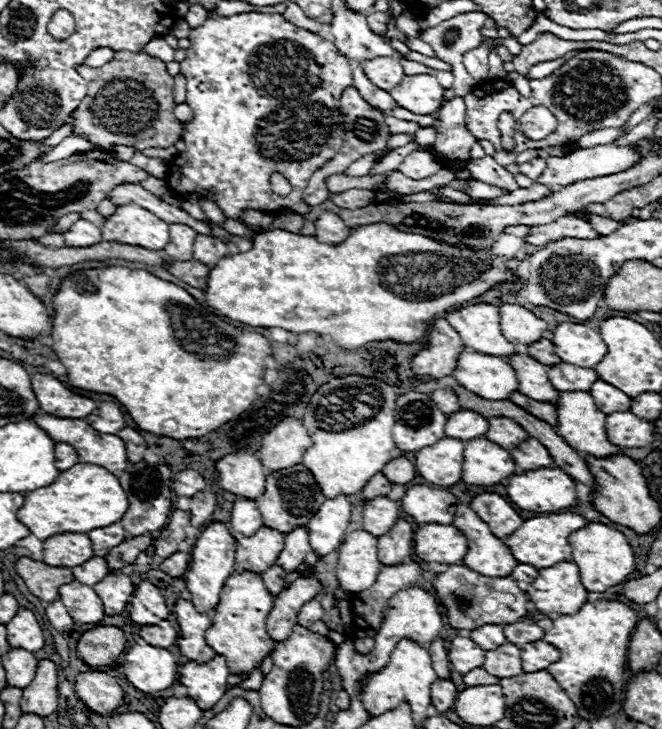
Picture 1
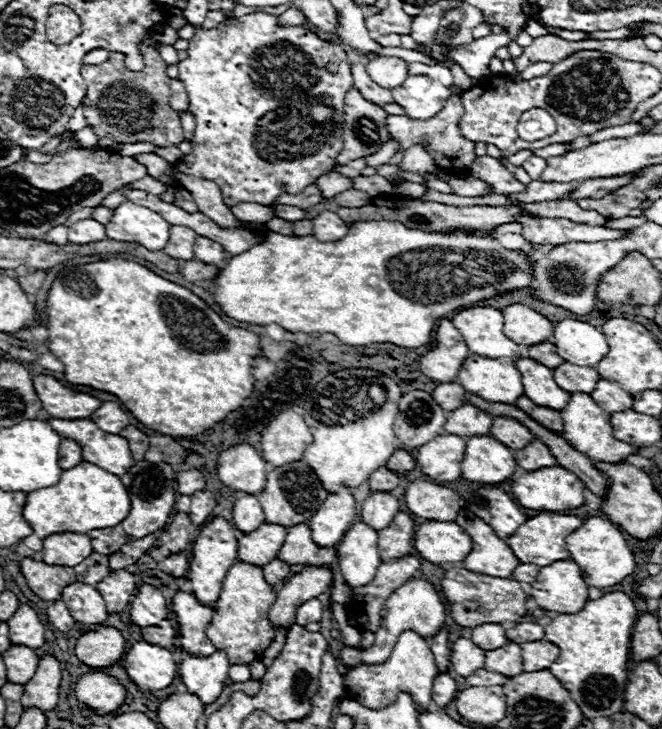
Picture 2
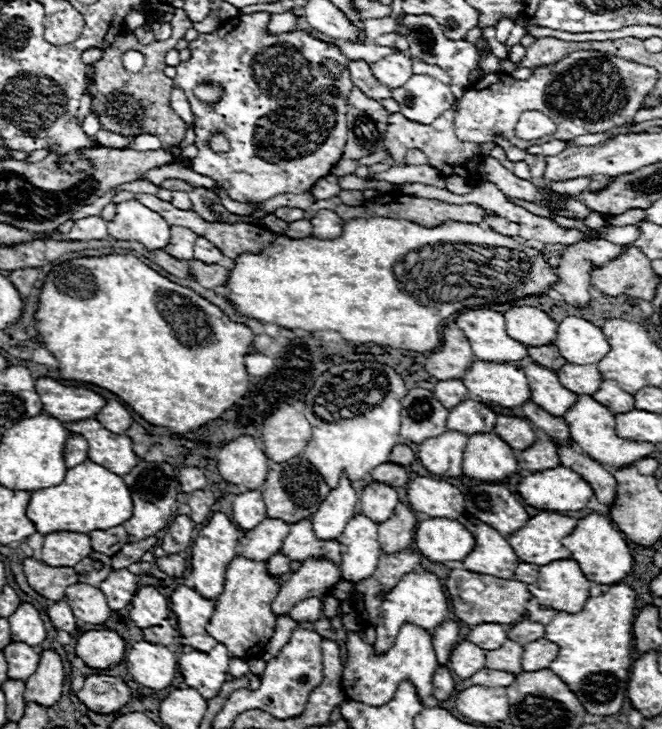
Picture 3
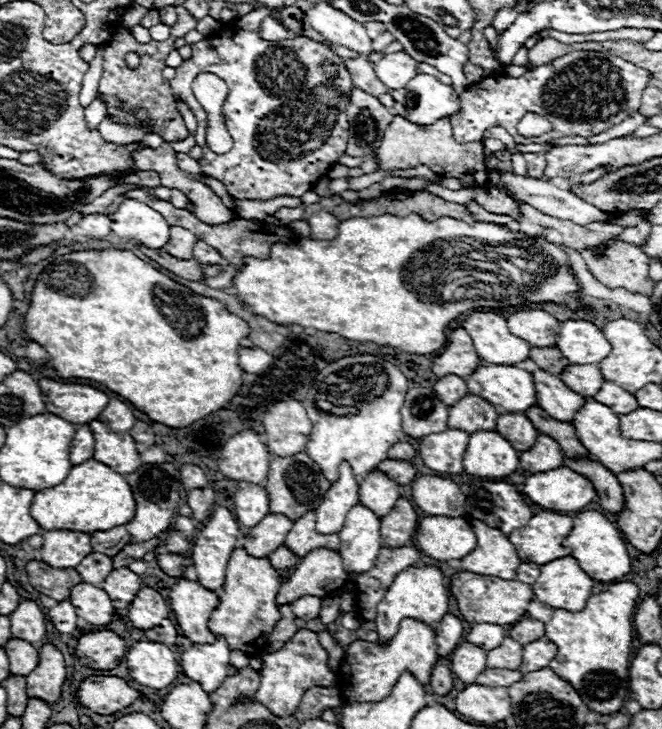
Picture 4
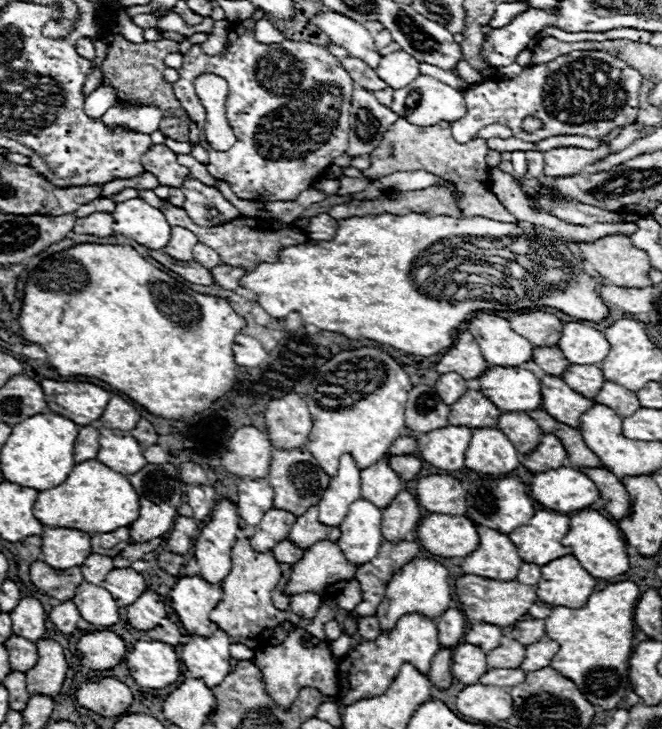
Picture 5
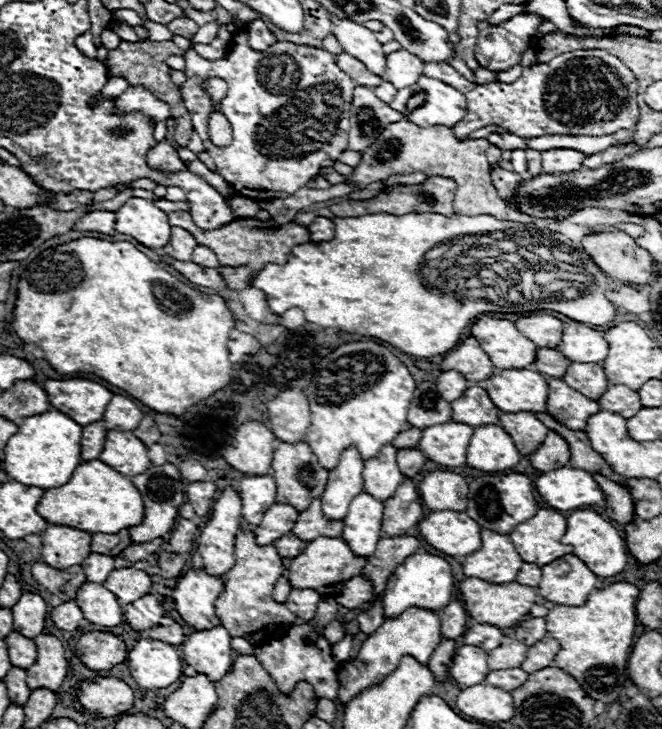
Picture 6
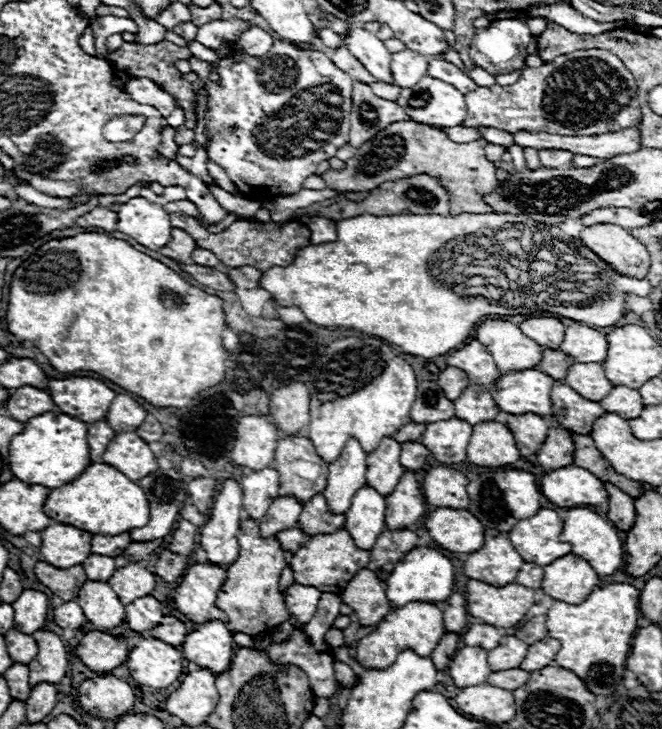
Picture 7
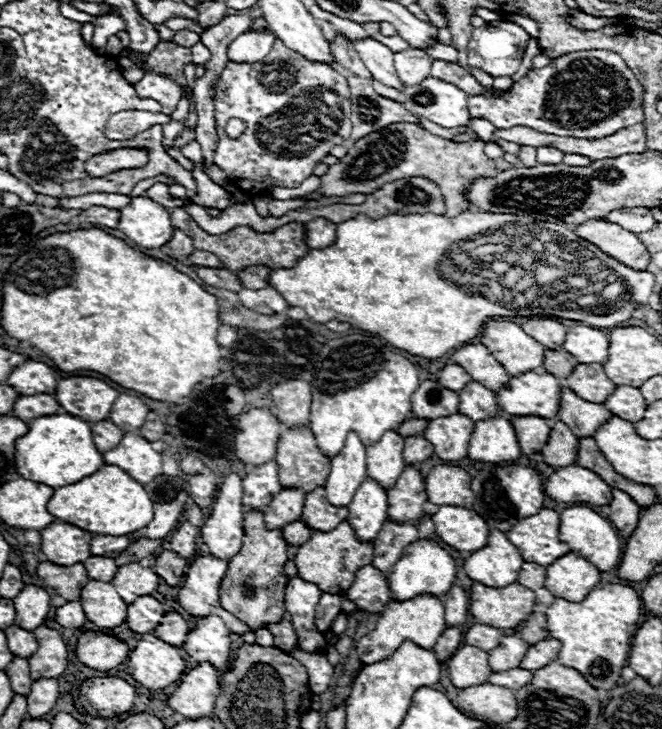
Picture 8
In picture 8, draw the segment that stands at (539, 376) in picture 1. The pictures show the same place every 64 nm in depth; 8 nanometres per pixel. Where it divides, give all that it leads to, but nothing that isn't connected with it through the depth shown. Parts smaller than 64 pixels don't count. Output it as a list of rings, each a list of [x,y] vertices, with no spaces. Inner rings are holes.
[[[564,388],[558,420],[568,424],[578,438],[594,438],[596,430],[612,418],[612,412],[604,404],[592,404],[576,396],[572,390]]]

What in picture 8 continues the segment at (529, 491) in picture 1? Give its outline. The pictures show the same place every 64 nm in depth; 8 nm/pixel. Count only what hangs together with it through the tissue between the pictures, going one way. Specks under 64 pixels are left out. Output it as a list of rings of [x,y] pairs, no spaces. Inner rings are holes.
[[[582,466],[558,468],[544,484],[544,492],[566,504],[588,502],[596,506],[608,506],[612,502],[612,488],[592,470]]]

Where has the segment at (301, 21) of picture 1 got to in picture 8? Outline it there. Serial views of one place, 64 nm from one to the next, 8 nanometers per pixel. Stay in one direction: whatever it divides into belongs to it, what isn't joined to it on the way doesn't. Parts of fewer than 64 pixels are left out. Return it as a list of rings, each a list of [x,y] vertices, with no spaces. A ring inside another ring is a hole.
[[[246,32],[242,36],[238,36],[230,48],[228,48],[228,58],[232,62],[248,62],[248,64],[254,64],[254,62],[262,62],[272,44],[274,44],[276,36],[274,34],[268,34],[268,32]]]

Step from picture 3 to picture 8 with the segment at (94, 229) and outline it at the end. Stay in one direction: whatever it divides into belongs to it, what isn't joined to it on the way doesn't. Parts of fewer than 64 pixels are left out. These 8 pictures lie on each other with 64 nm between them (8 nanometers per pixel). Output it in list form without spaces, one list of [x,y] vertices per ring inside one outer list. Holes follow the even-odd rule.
[[[92,206],[92,208],[80,212],[80,222],[90,222],[90,224],[98,224],[98,226],[118,228],[118,220],[120,220],[120,212],[110,210],[106,206]]]

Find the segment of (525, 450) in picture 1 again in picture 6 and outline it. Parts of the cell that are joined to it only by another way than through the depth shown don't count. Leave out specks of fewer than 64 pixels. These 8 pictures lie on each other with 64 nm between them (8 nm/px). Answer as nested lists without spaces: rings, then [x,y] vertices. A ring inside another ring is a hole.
[[[548,432],[540,448],[534,454],[530,454],[530,460],[536,470],[542,470],[542,472],[556,470],[570,462],[570,446],[560,434]]]

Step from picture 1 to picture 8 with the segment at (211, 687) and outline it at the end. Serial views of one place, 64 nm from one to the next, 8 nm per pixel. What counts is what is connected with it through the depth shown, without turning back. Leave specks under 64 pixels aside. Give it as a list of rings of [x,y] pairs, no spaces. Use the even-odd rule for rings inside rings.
[[[218,616],[198,618],[194,630],[186,636],[184,650],[196,662],[212,662],[222,668],[230,654],[230,630]]]

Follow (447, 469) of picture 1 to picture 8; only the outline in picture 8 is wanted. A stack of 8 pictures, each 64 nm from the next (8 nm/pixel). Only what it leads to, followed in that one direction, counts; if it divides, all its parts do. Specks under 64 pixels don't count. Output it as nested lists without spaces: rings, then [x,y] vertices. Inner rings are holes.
[[[464,414],[442,416],[428,422],[428,428],[422,432],[424,438],[432,444],[434,454],[442,460],[460,460],[468,452],[468,442],[474,430],[474,420]]]

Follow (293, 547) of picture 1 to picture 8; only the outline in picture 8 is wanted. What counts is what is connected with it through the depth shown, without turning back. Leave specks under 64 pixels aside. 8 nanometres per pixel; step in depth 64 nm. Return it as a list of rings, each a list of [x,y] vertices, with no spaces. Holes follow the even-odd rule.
[[[316,488],[310,496],[306,496],[302,520],[312,528],[312,530],[332,530],[336,528],[342,520],[348,518],[348,506],[332,506],[326,498],[324,488]]]

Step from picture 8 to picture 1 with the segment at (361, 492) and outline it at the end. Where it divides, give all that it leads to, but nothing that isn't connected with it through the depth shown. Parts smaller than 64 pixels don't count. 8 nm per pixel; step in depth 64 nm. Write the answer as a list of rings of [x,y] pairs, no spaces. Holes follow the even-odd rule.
[[[366,530],[350,532],[338,548],[336,576],[346,592],[362,592],[376,582],[380,560],[376,554],[376,538]]]

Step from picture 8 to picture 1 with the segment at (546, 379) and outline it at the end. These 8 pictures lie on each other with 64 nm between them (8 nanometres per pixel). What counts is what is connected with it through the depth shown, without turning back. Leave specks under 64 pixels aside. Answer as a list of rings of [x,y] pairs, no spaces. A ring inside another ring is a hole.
[[[462,352],[452,376],[466,390],[494,402],[508,400],[512,392],[518,392],[518,378],[514,368],[496,356]]]

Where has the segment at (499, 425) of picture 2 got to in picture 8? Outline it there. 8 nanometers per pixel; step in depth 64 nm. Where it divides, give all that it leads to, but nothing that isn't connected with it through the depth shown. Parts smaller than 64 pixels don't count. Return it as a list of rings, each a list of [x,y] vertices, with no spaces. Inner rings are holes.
[[[512,416],[512,426],[516,430],[522,454],[536,454],[548,442],[550,426],[548,420],[540,416]]]

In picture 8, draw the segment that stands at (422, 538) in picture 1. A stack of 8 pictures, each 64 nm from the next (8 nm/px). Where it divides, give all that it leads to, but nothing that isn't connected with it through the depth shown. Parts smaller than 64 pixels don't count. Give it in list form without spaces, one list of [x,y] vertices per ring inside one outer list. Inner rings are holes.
[[[442,506],[434,516],[436,534],[460,552],[476,552],[488,544],[486,520],[462,506]]]

